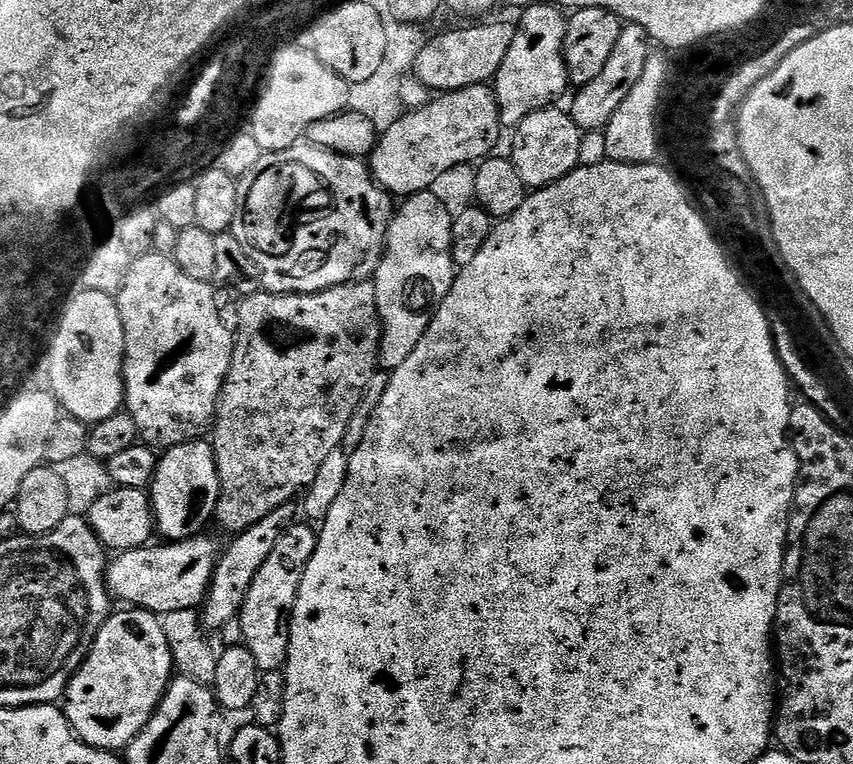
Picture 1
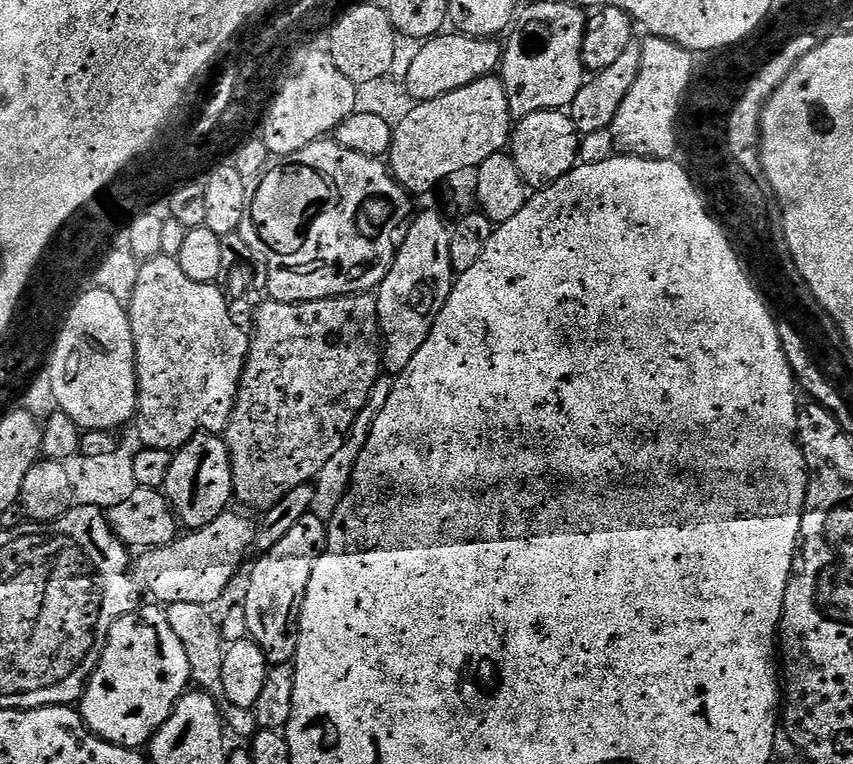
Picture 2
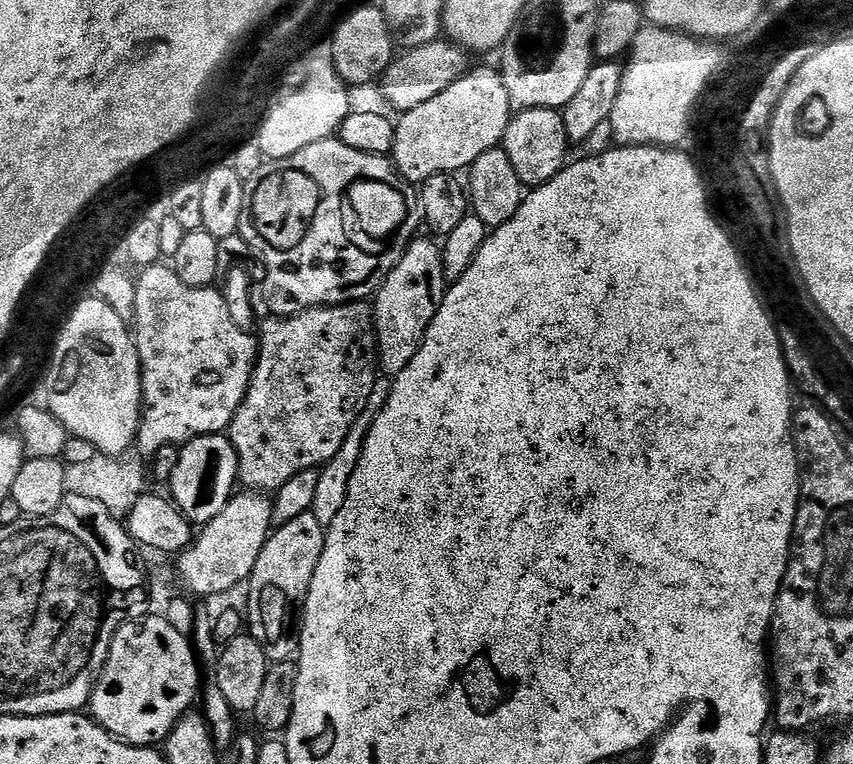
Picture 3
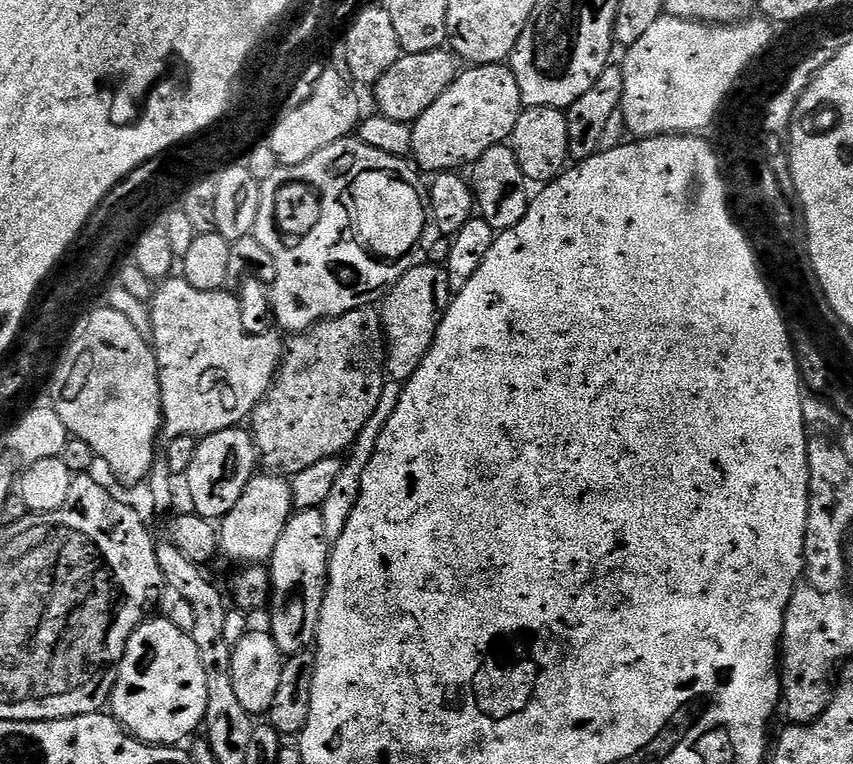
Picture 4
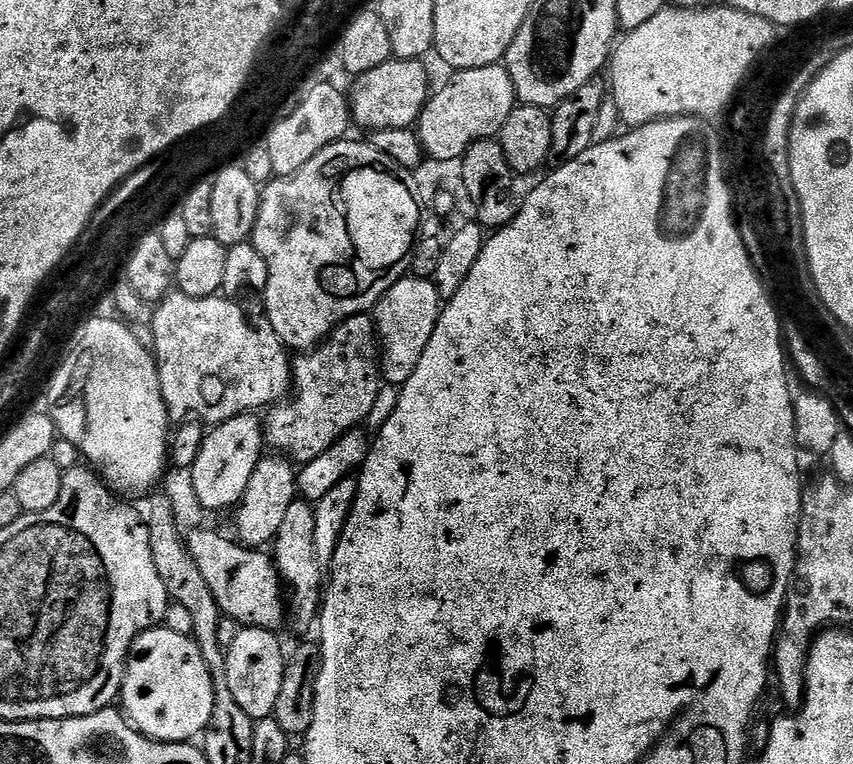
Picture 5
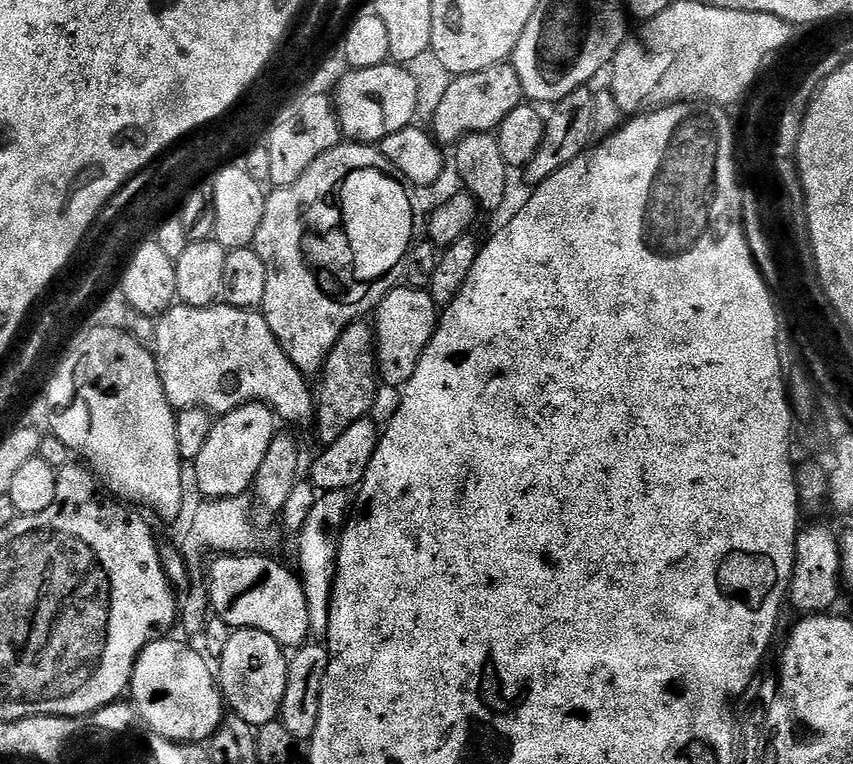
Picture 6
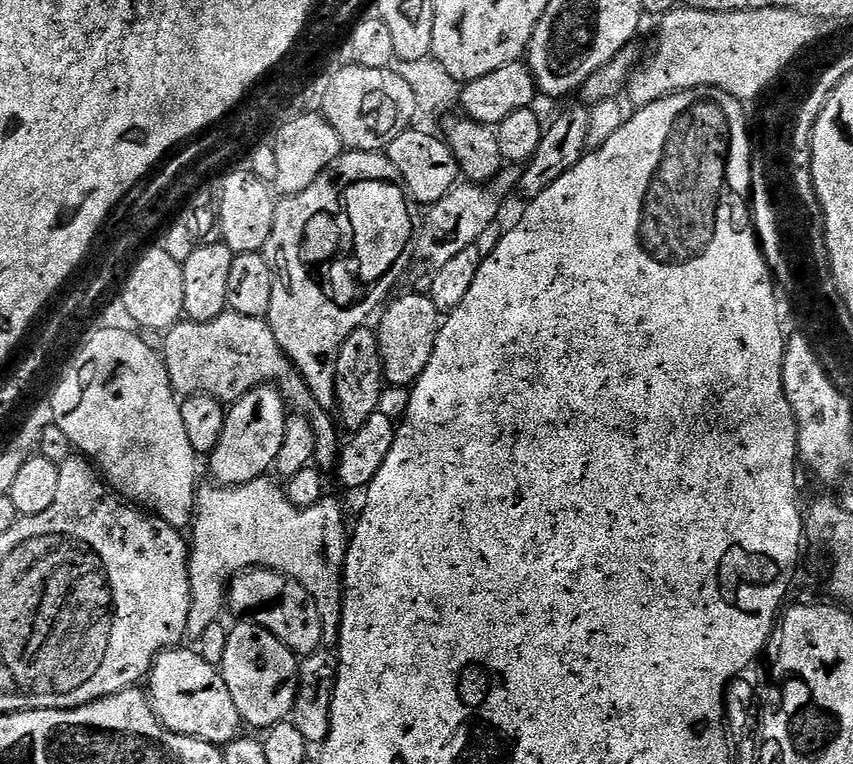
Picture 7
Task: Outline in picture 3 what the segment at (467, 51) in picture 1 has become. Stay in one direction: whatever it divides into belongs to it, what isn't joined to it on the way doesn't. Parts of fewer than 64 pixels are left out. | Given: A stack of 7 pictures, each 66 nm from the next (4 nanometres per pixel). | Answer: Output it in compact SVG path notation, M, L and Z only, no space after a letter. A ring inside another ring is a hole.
M441 38L426 46L409 48L405 56L393 59L391 66L382 77L382 91L389 106L397 113L403 114L414 110L414 106L422 106L422 102L430 102L437 94L442 94L446 86L450 86L458 77L469 71L469 57L463 48Z

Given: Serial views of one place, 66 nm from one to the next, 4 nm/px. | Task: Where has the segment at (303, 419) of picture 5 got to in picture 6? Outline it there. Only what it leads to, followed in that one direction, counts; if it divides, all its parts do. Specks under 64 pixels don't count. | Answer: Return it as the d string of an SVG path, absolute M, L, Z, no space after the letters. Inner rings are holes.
M357 322L347 328L338 338L334 350L324 363L323 372L319 373L320 388L315 393L316 397L316 420L320 424L321 445L332 444L347 430L354 426L354 422L365 419L372 411L372 404L376 401L378 387L378 369L376 367L376 333L373 325L368 322Z

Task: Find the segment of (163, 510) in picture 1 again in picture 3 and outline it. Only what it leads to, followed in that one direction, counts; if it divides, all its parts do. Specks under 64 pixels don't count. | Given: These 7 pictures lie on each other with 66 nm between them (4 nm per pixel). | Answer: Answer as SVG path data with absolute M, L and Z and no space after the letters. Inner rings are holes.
M224 434L196 436L179 449L170 481L171 499L193 525L209 524L232 501L238 488L240 467L231 439Z

